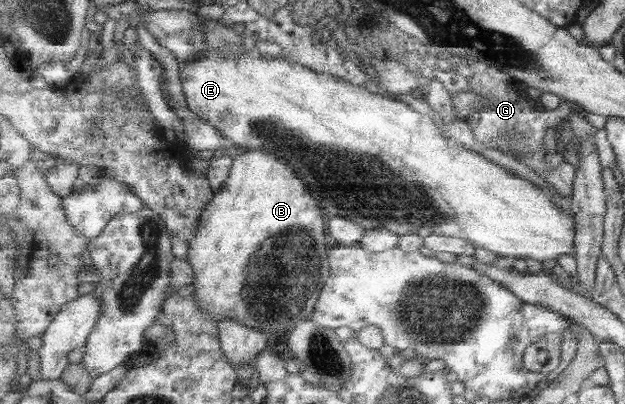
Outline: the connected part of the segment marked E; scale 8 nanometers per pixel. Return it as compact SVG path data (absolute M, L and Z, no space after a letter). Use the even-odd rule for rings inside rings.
M209 48L197 60L191 63L179 64L179 73L182 91L189 104L189 109L193 113L216 127L231 143L235 143L240 150L259 151L265 149L277 157L286 159L287 163L293 165L297 175L305 181L309 191L313 195L317 195L317 201L321 203L321 209L329 217L339 215L339 217L355 221L357 225L361 225L367 230L388 229L397 233L399 237L409 234L420 235L423 238L433 234L459 237L470 241L476 249L493 251L493 253L498 253L500 257L517 259L529 257L542 262L557 259L561 255L574 255L576 248L576 219L570 210L557 208L550 197L545 193L541 193L531 181L517 176L511 170L492 163L489 159L485 159L483 155L480 155L479 152L465 149L463 144L450 140L438 127L439 120L436 116L431 117L431 115L419 113L409 103L404 103L394 96L389 97L381 93L372 93L366 88L355 85L353 82L345 81L344 78L329 73L317 73L300 63L293 63L282 57L274 60L264 59L256 48L251 51Z

